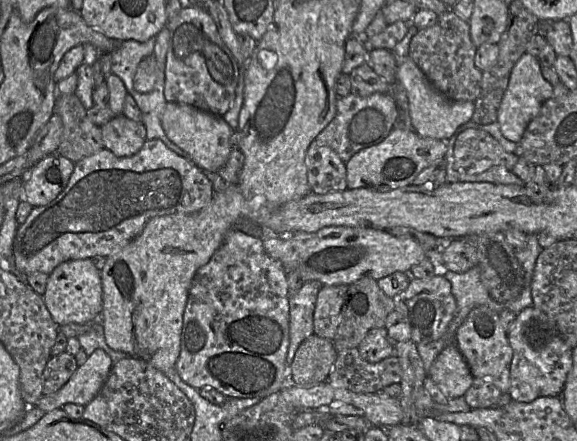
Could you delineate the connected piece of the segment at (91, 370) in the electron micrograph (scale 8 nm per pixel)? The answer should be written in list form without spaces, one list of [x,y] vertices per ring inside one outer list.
[[[96,349],[56,393],[42,395],[35,407],[47,413],[62,409],[68,403],[87,405],[102,388],[111,367],[111,358],[103,350]]]

